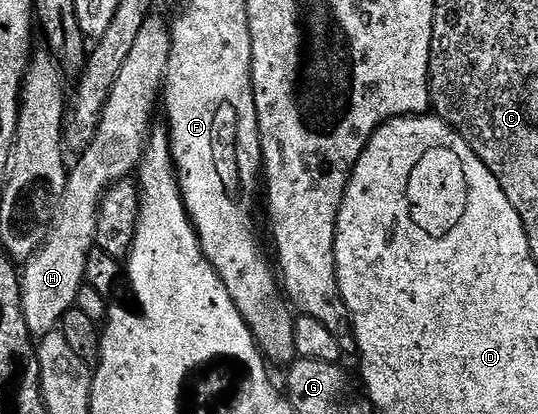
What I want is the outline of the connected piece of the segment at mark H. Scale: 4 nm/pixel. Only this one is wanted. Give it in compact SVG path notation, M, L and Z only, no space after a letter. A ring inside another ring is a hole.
M150 16L139 28L139 37L135 39L135 45L131 47L131 53L127 55L123 69L119 72L119 80L115 80L115 88L111 88L111 96L107 96L107 104L101 113L99 128L91 140L91 144L72 163L65 179L63 196L53 211L53 217L49 223L49 231L45 233L45 239L41 241L41 247L30 256L20 271L21 276L21 307L25 313L25 320L30 334L44 336L54 333L58 329L61 317L77 304L79 288L85 285L85 269L87 268L87 256L97 241L97 209L101 206L101 199L105 197L105 191L115 182L130 177L129 173L136 171L141 165L141 156L145 153L147 139L150 137L149 113L158 109L159 99L163 94L165 85L165 73L171 56L171 29L168 21Z

